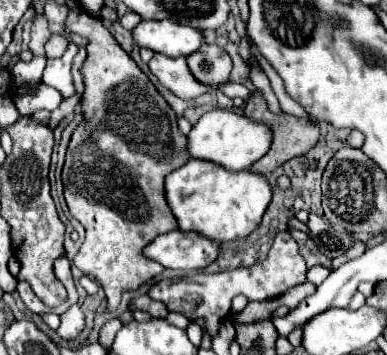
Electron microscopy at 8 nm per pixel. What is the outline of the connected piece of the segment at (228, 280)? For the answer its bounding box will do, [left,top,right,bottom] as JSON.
[149,232,307,336]

